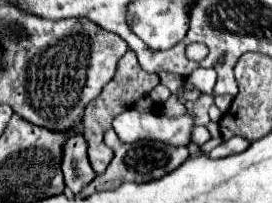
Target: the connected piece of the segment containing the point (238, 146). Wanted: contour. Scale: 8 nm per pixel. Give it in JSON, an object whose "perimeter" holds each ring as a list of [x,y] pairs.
{"perimeter":[[[230,138],[230,140],[224,140],[222,144],[218,144],[214,150],[210,150],[206,156],[210,158],[224,158],[224,156],[230,156],[230,154],[236,154],[236,152],[242,152],[250,142],[248,140],[240,140],[240,138]]]}

